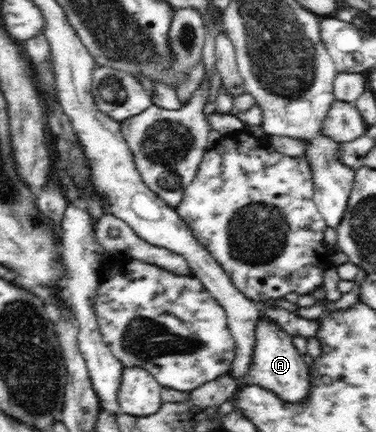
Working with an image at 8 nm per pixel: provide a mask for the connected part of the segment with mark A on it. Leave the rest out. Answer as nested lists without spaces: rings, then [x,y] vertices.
[[[261,315],[255,323],[252,361],[247,376],[237,379],[238,388],[255,385],[270,390],[287,402],[301,402],[308,397],[311,384],[310,367],[303,361],[301,354],[293,344],[292,336],[272,318]]]

